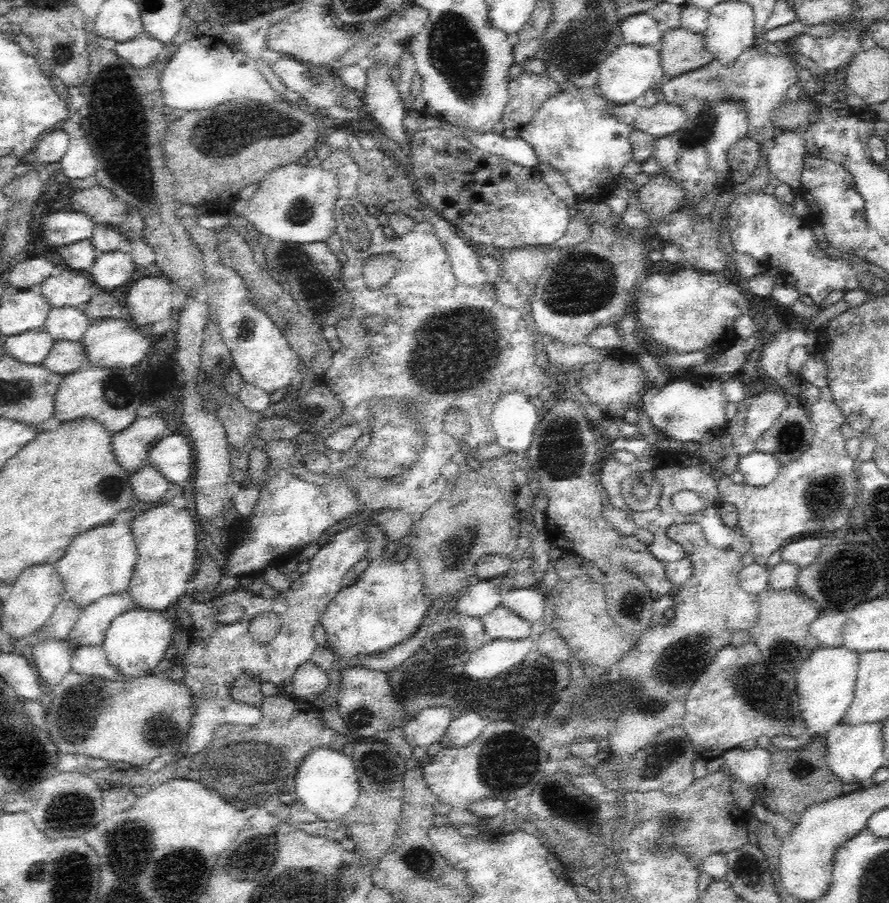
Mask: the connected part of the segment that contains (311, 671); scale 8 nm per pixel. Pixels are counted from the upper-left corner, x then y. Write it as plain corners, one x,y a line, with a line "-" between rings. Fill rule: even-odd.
312,659
299,665
292,680
292,692
294,698
307,702
310,694
321,695
328,686
329,680
327,671
320,668

